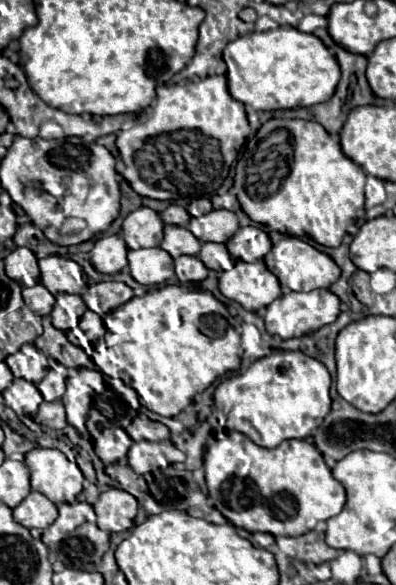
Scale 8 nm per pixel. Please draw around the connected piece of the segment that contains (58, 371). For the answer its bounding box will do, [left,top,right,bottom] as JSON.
[37,358,67,402]

